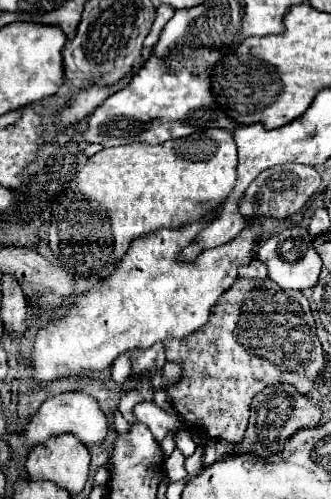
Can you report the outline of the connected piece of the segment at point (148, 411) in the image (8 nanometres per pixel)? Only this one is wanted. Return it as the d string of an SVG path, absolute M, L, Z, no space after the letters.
M141 401L133 407L133 413L135 413L135 419L145 423L153 437L157 441L161 441L169 431L175 431L183 425L181 417L175 413L175 409L169 409L169 411L163 411L159 409L153 401Z

